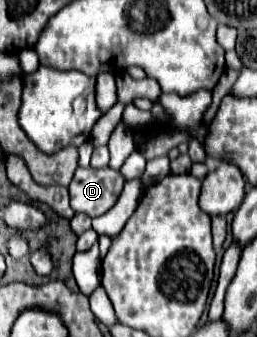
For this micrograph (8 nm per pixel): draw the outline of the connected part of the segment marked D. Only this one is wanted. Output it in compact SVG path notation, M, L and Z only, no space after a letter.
M79 167L69 185L71 207L75 211L87 213L89 217L99 217L117 203L125 181L127 179L121 175L121 171L115 171L111 167Z

